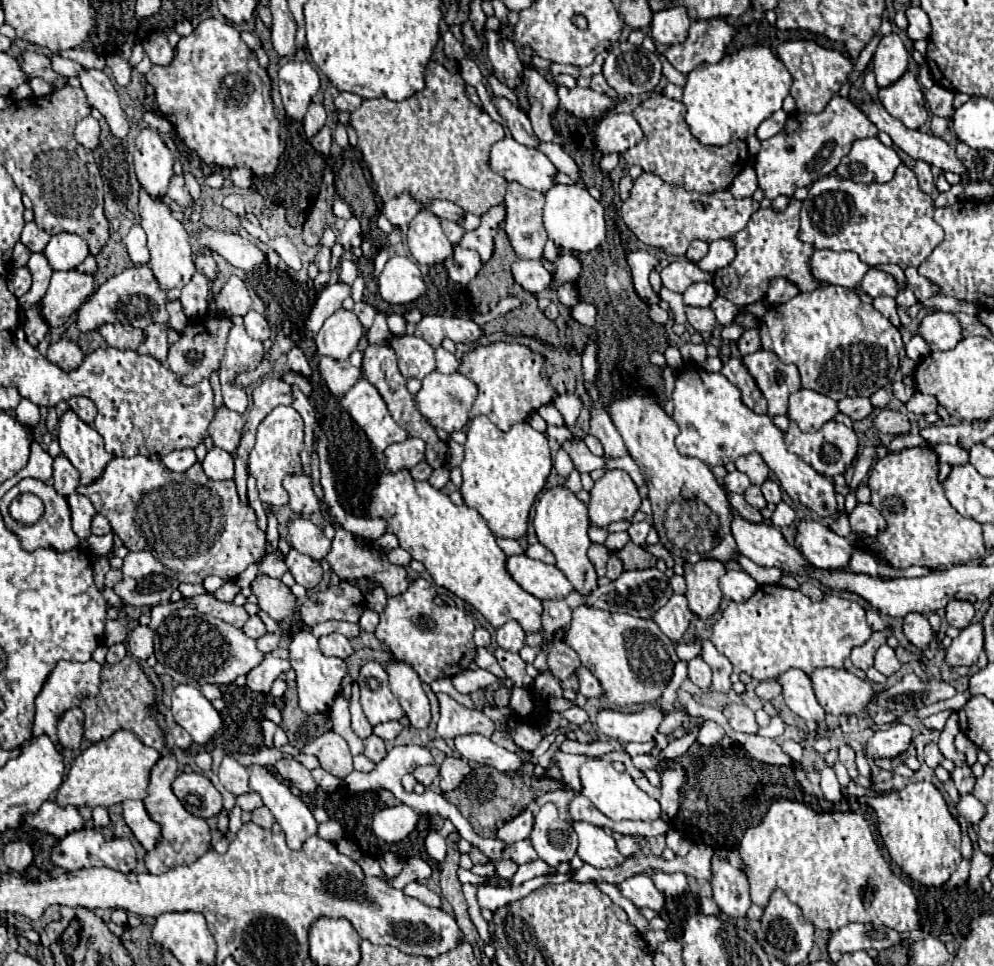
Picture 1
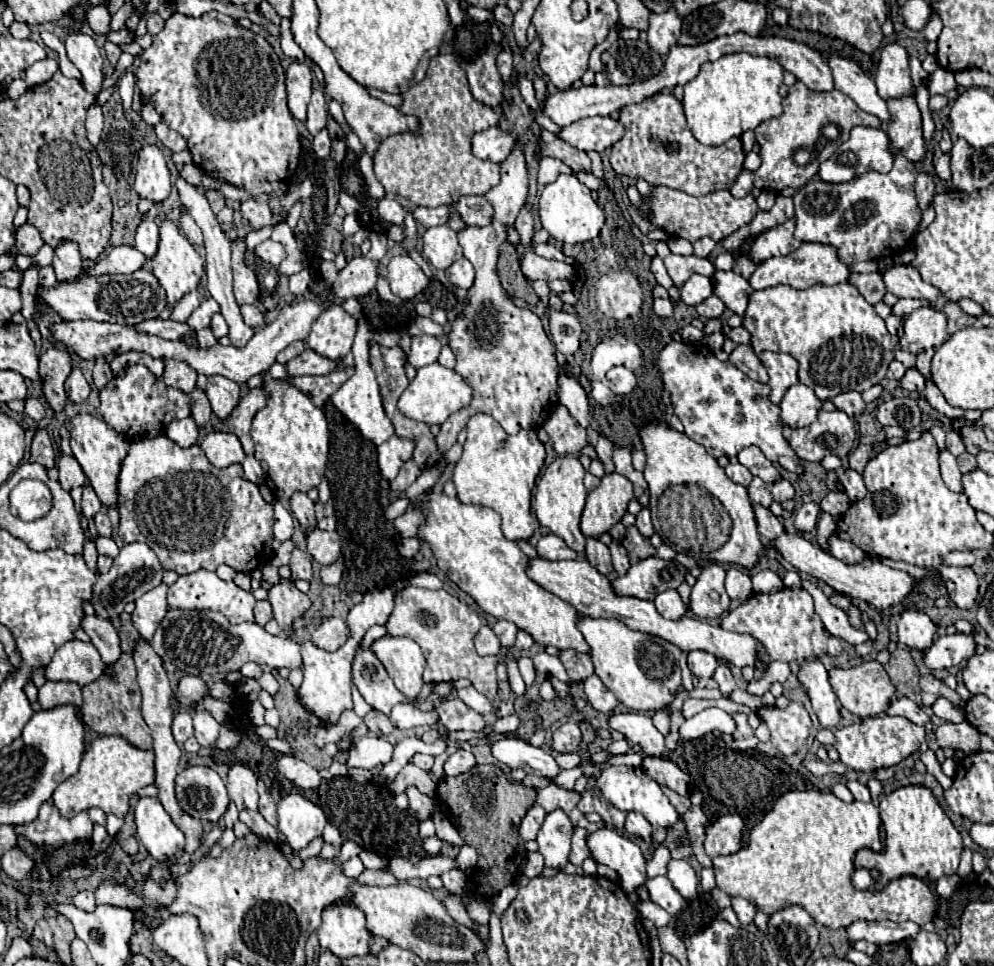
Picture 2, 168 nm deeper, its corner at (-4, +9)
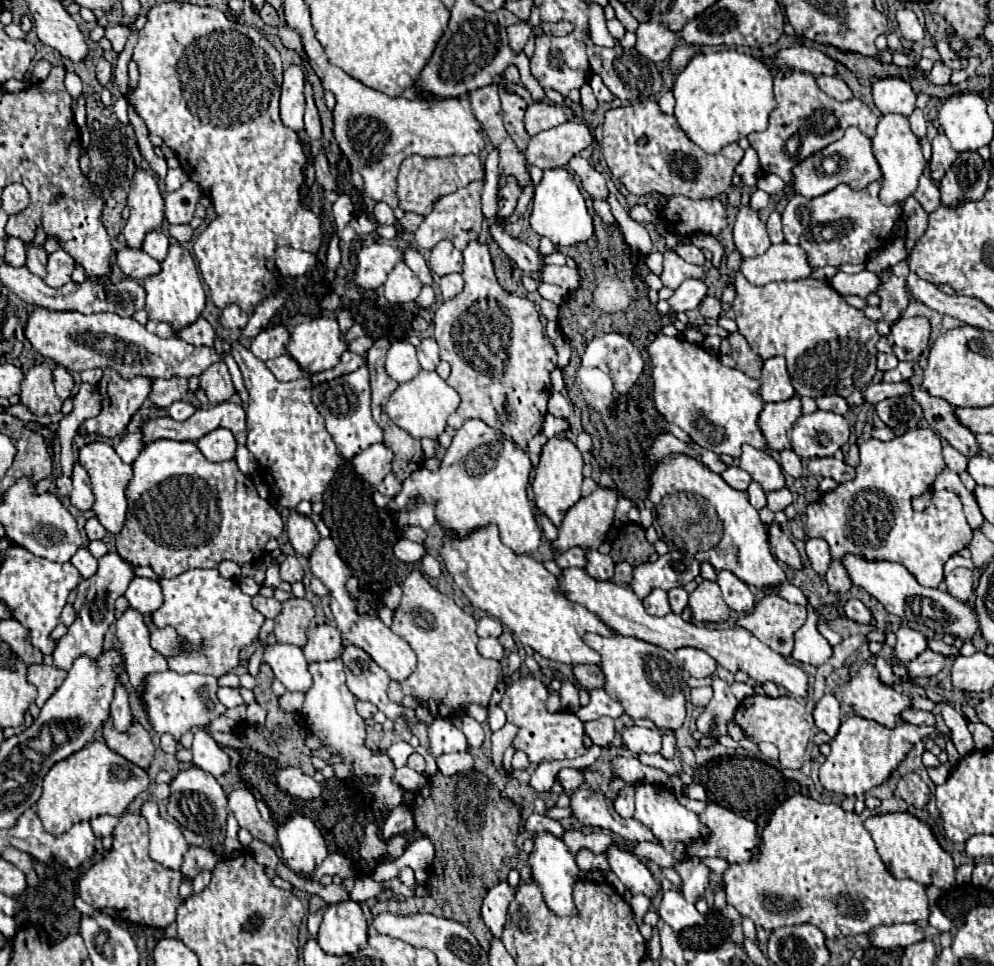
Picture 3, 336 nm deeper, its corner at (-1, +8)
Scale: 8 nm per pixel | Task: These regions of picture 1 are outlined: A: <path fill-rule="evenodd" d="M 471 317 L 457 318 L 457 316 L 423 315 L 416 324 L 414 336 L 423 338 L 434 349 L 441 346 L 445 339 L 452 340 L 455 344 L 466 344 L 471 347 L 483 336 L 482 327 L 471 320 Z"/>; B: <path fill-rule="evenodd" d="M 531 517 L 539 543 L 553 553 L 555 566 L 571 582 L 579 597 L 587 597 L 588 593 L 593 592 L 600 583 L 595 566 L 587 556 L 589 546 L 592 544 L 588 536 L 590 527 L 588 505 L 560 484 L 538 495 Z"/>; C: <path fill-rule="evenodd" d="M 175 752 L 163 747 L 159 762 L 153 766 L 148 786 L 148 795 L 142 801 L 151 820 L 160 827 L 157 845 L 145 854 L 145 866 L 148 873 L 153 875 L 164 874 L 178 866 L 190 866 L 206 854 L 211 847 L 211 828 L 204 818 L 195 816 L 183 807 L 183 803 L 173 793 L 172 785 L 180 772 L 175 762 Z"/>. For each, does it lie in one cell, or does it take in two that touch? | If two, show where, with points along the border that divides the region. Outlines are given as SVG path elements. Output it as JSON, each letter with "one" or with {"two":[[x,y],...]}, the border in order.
{"A":"one","B":"one","C":"one"}

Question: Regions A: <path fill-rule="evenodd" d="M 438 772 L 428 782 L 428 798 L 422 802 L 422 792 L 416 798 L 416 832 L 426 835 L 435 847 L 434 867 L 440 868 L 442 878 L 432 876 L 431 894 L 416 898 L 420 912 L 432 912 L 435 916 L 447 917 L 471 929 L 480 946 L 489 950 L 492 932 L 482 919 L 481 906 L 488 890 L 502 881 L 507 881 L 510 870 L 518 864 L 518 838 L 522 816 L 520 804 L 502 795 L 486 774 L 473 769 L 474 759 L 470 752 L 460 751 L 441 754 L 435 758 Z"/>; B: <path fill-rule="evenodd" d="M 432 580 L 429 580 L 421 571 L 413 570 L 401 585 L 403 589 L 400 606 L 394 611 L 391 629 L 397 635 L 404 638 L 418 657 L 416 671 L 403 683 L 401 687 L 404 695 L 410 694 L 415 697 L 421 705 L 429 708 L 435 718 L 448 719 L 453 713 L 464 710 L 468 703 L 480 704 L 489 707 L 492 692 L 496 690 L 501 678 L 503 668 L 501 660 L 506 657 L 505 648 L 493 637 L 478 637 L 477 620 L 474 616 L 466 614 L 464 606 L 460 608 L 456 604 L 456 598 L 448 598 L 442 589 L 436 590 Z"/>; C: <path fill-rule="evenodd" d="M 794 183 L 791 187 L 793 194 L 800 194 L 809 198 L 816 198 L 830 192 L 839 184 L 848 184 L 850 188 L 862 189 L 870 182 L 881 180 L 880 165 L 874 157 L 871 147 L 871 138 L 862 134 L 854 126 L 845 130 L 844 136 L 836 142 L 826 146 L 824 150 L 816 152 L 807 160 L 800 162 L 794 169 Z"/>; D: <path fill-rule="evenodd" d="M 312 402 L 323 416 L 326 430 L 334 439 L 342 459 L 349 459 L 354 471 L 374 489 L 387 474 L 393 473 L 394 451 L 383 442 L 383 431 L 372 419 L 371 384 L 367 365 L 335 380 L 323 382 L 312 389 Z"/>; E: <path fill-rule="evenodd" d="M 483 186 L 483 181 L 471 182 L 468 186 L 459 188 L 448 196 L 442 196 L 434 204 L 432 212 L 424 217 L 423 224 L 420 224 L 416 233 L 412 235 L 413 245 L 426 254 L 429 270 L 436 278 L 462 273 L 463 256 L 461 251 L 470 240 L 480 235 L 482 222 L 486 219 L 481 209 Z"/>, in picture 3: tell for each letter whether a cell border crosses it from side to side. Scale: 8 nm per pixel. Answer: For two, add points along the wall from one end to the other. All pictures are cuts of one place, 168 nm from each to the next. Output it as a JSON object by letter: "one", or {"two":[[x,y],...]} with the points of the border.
{"A":{"two":[[472,769],[467,769],[450,776],[443,775],[438,771]]},"B":{"two":[[479,637],[476,643],[477,651],[484,657],[499,661]]},"C":"one","D":{"two":[[382,441],[372,443],[349,459]]},"E":{"two":[[460,251],[447,238],[444,238],[440,239],[426,254]]}}

